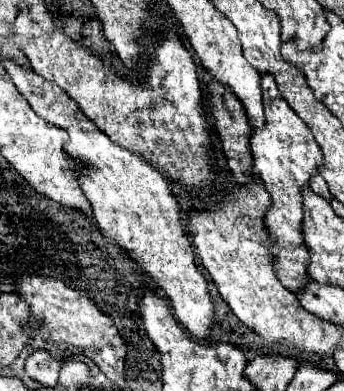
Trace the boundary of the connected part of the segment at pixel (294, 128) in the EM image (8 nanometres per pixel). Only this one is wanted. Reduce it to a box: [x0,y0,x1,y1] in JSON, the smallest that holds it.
[251,74,323,294]

